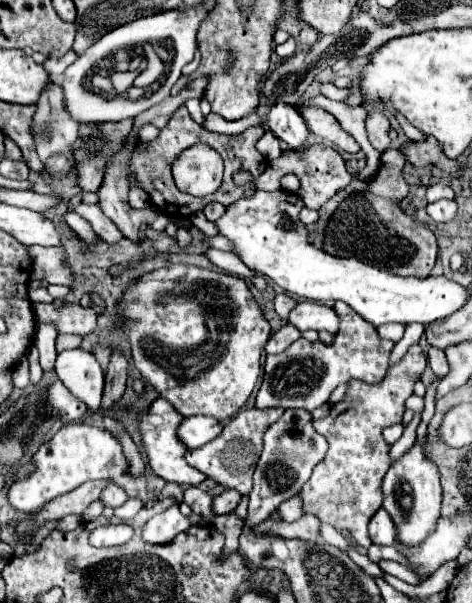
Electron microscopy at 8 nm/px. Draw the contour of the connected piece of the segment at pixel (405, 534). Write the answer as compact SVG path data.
M441 379L435 381L427 388L424 396L424 410L422 411L422 424L416 430L416 442L414 446L398 458L390 470L384 476L382 490L384 490L384 508L392 516L396 528L398 528L398 542L406 546L420 544L436 526L436 520L440 518L440 502L442 502L442 488L440 488L440 472L434 462L430 462L424 454L426 444L426 432L428 424L435 413L435 395Z

